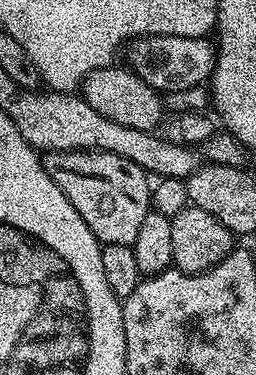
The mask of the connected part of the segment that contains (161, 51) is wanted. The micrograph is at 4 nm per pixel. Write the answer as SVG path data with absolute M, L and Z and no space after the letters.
M140 37L130 47L129 68L140 79L144 79L144 83L163 95L172 91L188 91L188 87L209 82L214 72L216 45L206 37Z

